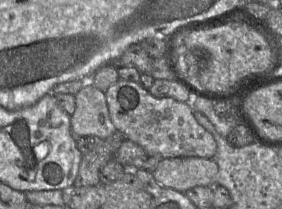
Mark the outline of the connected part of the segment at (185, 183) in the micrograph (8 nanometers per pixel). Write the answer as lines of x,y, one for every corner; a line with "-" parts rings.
164,158
152,173
163,188
185,193
196,186
214,187
217,184
218,165
212,158

